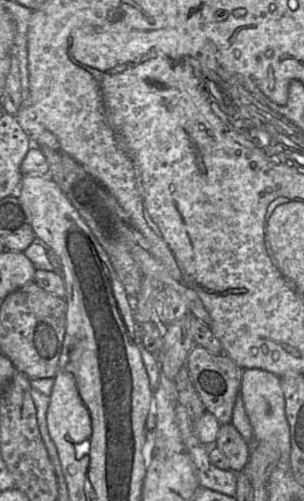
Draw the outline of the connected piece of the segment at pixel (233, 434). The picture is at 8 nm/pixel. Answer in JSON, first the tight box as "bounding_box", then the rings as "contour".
{"bounding_box":[214,423,251,473],"contour":[[[232,423],[220,425],[214,445],[227,458],[230,470],[235,473],[244,471],[251,454],[250,445],[245,442]]]}

